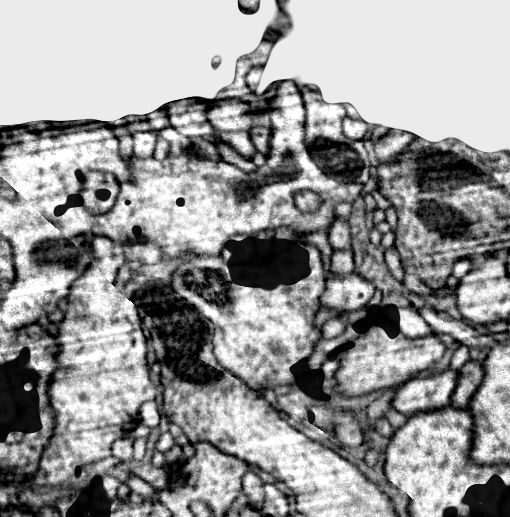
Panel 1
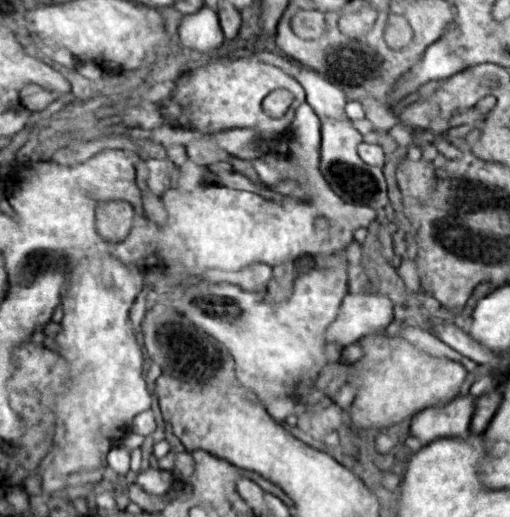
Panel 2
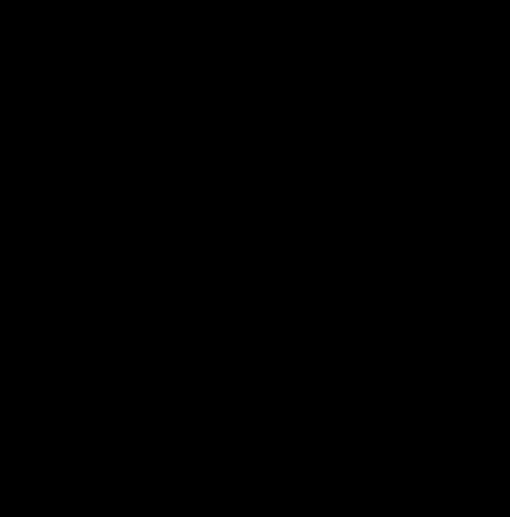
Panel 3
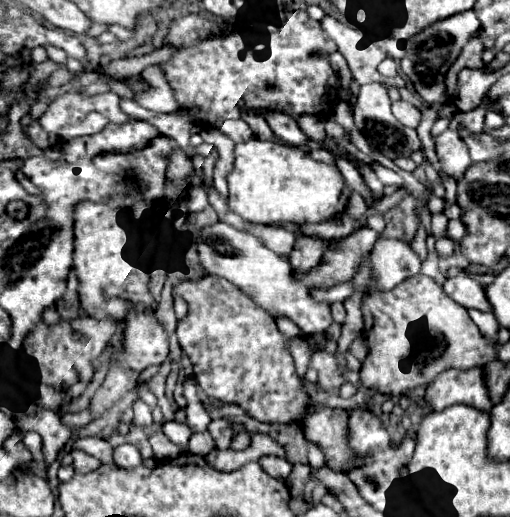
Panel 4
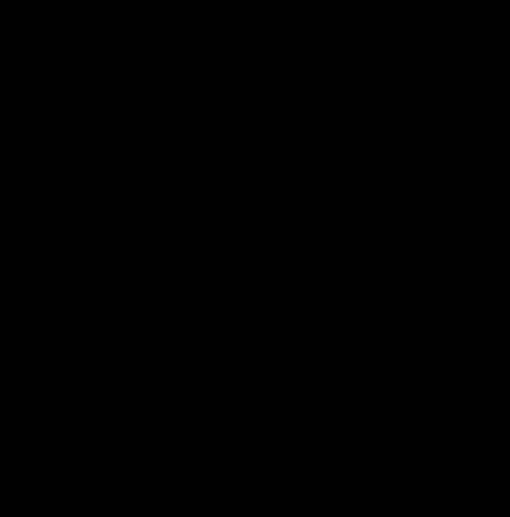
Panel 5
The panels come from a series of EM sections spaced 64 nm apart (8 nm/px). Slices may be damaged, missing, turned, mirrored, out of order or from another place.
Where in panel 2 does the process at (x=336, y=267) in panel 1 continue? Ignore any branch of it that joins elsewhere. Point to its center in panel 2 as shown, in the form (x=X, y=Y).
(x=357, y=277)

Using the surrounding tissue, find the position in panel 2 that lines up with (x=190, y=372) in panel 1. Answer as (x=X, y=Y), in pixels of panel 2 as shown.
(x=186, y=380)

